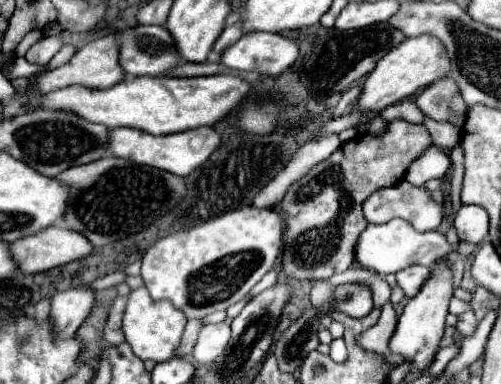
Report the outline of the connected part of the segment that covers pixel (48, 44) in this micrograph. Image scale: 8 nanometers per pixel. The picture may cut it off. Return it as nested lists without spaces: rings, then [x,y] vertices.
[[[63,34],[59,36],[45,36],[37,44],[33,44],[25,55],[27,62],[31,64],[41,64],[45,66],[63,46]]]

